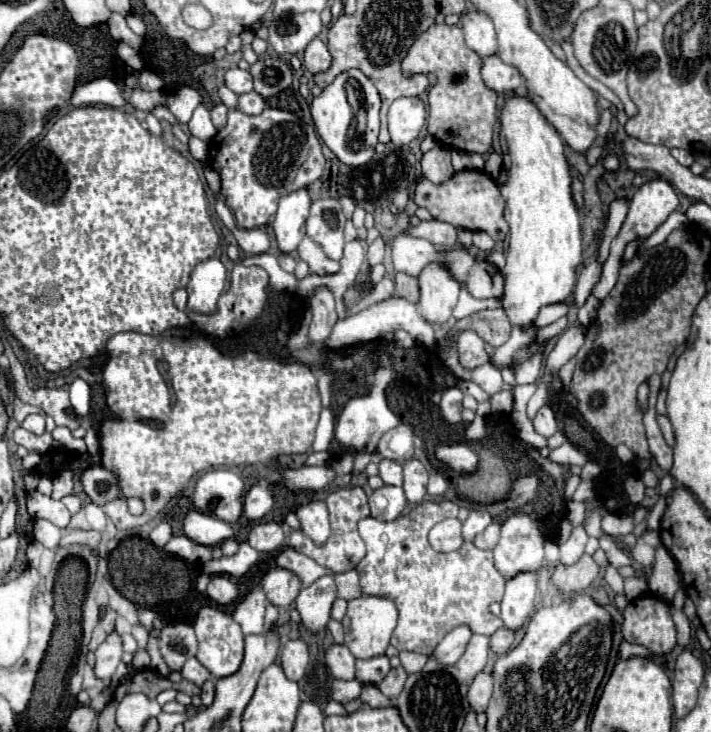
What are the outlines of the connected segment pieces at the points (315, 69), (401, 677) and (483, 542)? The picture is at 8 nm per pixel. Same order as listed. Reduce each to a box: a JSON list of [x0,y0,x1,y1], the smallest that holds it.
[[304,37,332,73],[378,667,406,699],[474,521,500,549]]

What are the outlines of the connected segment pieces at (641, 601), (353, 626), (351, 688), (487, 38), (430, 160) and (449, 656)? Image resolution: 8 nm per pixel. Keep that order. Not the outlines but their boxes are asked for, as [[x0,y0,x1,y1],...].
[[622,595,676,653],[342,595,398,659],[332,679,362,703],[462,11,498,57],[422,145,454,185],[432,625,472,665]]

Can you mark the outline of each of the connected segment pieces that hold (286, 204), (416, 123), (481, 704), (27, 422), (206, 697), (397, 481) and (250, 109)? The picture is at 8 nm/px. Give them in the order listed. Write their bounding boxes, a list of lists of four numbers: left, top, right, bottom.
[[274,189,310,253],[388,97,426,145],[468,671,492,713],[22,413,46,435],[202,679,216,707],[378,459,402,485],[238,91,266,115]]

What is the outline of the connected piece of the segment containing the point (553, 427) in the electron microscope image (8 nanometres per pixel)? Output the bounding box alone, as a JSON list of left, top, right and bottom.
[534,405,558,437]

